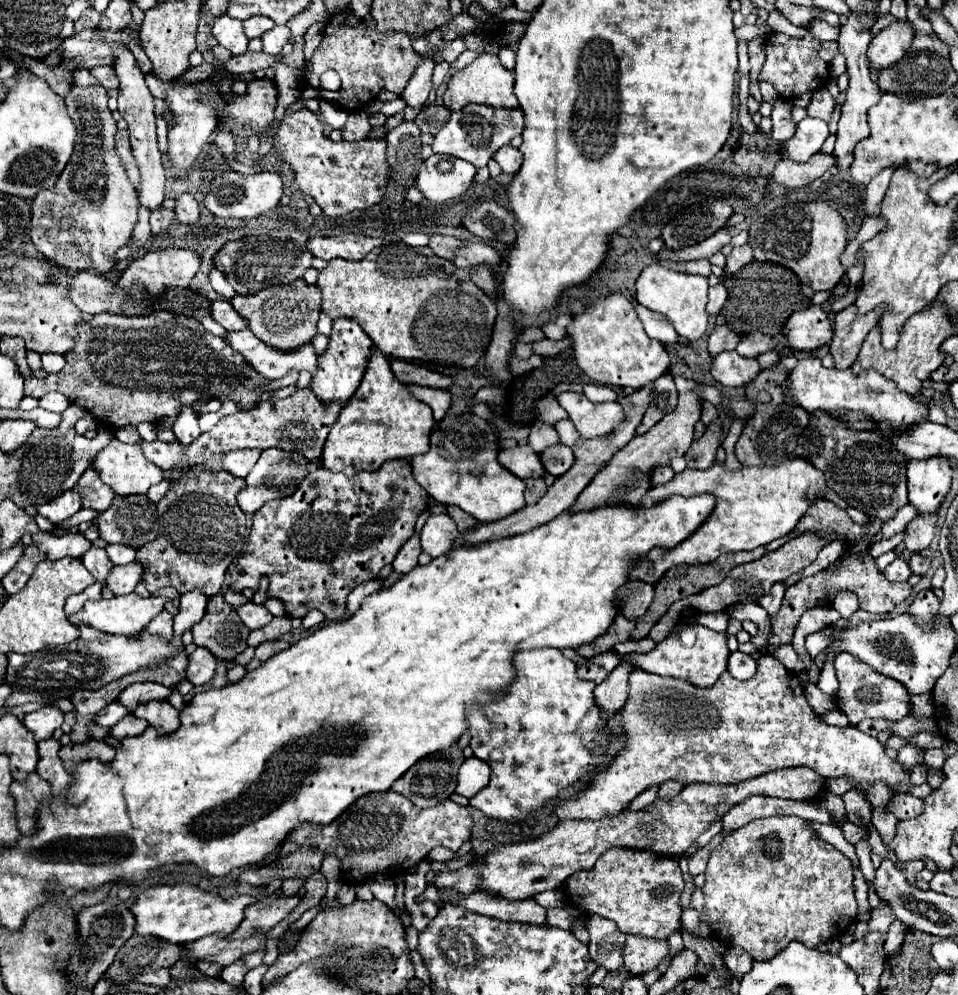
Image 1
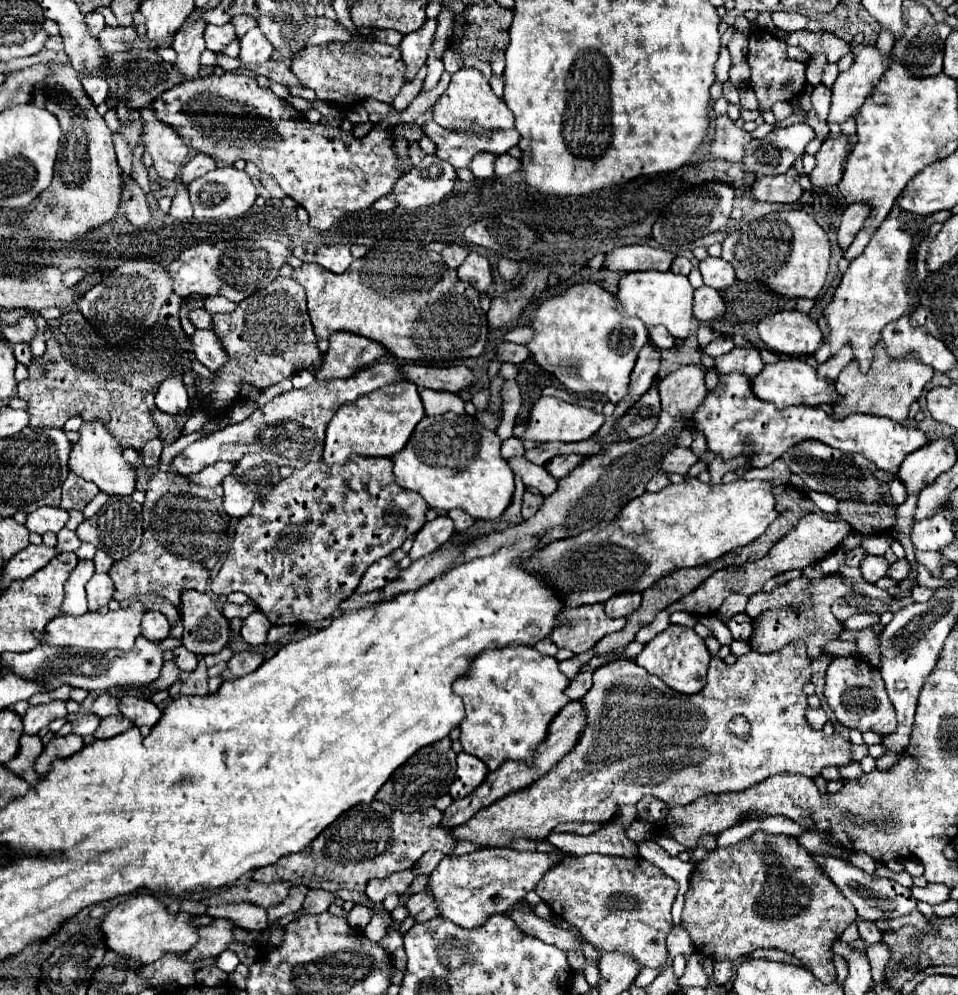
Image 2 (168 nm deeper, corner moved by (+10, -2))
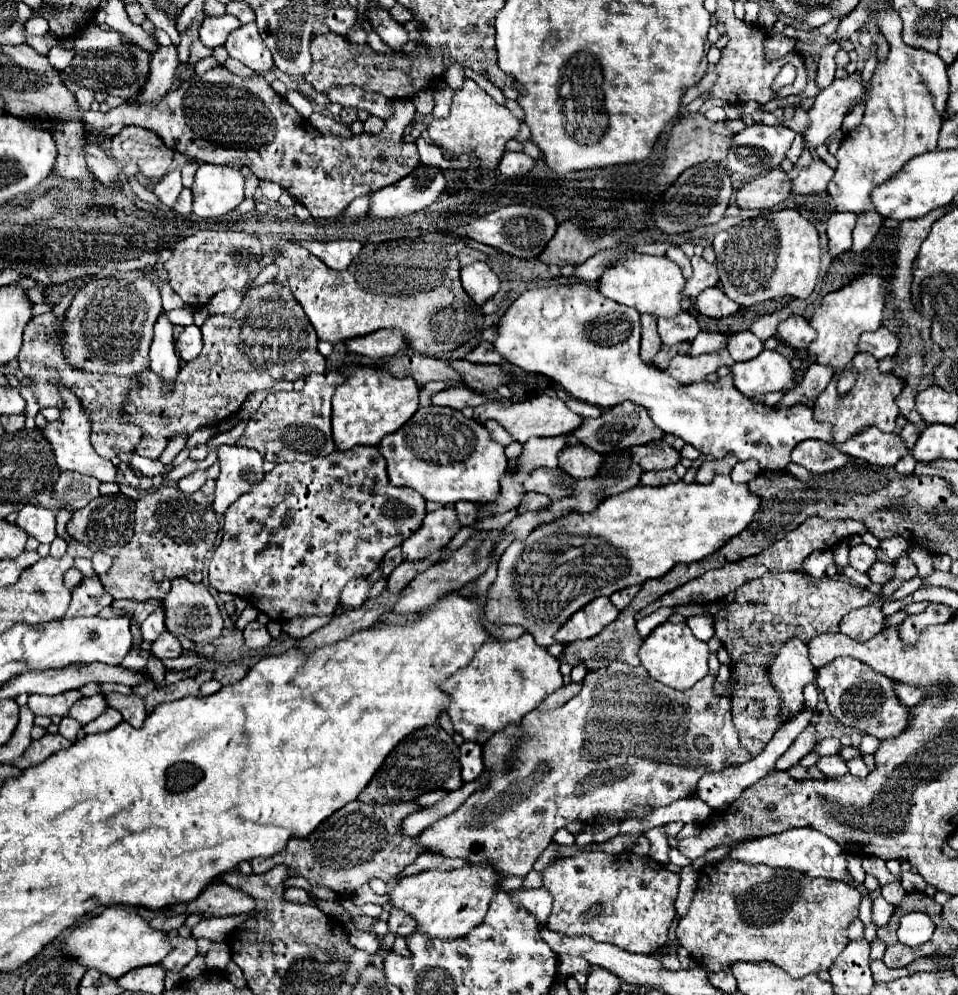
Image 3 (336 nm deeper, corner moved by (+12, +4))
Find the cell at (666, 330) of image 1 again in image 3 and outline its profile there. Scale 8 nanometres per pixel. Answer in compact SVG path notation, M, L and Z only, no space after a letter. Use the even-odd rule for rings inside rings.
M681 312L677 320L659 320L659 336L667 346L679 344L683 340L691 342L699 334L699 324L689 312Z

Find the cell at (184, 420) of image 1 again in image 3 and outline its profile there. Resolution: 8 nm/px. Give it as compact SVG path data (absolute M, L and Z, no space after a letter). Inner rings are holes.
M161 312L159 322L153 328L153 344L151 344L151 370L157 372L169 388L169 382L179 372L179 358L175 352L175 338L173 338L173 324L167 318L167 312Z

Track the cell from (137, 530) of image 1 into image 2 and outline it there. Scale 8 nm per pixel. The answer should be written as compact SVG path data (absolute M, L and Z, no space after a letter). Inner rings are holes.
M109 496L105 506L89 520L83 520L77 528L77 536L83 542L95 544L95 548L105 550L113 560L127 558L141 546L143 536L143 516L141 516L141 504L137 504L131 496Z

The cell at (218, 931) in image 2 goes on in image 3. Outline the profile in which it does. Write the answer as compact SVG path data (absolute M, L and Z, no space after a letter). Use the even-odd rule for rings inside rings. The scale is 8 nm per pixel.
M173 936L169 944L171 944L171 952L163 958L161 966L165 972L181 972L183 966L197 956L197 940L191 936L189 938Z

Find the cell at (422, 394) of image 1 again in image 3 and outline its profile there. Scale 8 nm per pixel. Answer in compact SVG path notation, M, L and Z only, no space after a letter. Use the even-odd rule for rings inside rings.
M465 386L441 390L441 392L433 394L433 398L431 398L431 404L435 404L435 406L449 406L449 408L455 408L455 410L461 410L465 406L475 408L475 406L479 406L483 402L485 402L483 394L477 394L475 390L469 390Z

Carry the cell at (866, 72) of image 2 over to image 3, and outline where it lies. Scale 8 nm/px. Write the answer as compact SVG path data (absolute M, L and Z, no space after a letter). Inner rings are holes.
M859 72L849 74L843 80L835 80L829 88L825 88L809 110L809 126L803 132L803 148L819 148L833 130L841 128L845 114L859 102L861 94L863 86Z

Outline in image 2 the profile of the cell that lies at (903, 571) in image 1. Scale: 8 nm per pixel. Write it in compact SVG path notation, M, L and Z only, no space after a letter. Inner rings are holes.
M867 556L859 568L861 568L861 574L863 574L865 582L875 584L879 578L887 576L889 562L887 562L885 556Z

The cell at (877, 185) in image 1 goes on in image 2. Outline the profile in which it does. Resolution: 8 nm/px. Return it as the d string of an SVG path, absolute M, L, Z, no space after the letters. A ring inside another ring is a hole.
M857 202L857 204L849 204L843 212L843 220L841 220L841 226L839 226L839 232L837 232L837 242L839 246L845 250L851 246L851 242L855 240L857 232L863 228L867 216L869 216L869 204L863 204L863 202Z

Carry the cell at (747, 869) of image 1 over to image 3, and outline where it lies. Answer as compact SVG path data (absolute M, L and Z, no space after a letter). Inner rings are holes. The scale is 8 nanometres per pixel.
M721 860L721 862L715 862L715 864L705 866L701 870L701 880L699 880L697 890L695 890L695 896L691 900L691 908L681 918L681 922L677 926L677 940L689 952L689 956L695 958L697 964L705 972L709 972L709 974L711 972L729 970L729 966L735 964L735 962L739 962L739 960L743 960L743 962L761 962L761 960L767 960L767 962L773 962L779 968L783 968L791 978L803 978L807 974L817 974L817 972L829 970L831 964L835 962L835 958L849 944L847 928L857 918L859 900L861 900L861 892L855 886L849 886L849 884L843 884L843 882L837 882L837 880L811 880L811 878L807 878L807 876L803 876L801 872L795 872L795 870L781 870L781 868L779 870L771 870L767 866L749 866L749 864L739 864L735 860Z

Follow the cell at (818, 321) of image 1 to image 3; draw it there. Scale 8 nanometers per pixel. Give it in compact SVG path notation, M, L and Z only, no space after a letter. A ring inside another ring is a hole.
M789 316L779 324L779 338L787 342L791 348L805 350L815 340L815 330L809 326L809 322L803 316Z

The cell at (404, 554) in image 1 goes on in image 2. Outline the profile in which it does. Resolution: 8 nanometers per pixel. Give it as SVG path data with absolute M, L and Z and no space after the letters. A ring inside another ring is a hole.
M391 556L381 558L379 562L375 562L375 564L369 566L369 570L365 572L361 584L357 586L357 592L363 594L363 592L371 592L371 590L383 588L385 584L389 584L391 580L397 578L399 570L401 570L401 568L397 566L397 560L393 560Z

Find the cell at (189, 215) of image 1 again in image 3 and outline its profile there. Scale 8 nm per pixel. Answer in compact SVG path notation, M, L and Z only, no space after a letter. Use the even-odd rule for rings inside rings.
M183 188L181 194L179 194L179 198L177 198L177 202L175 202L175 206L173 206L173 210L179 212L179 214L191 214L191 210L193 210L191 204L193 204L191 190L189 188Z

